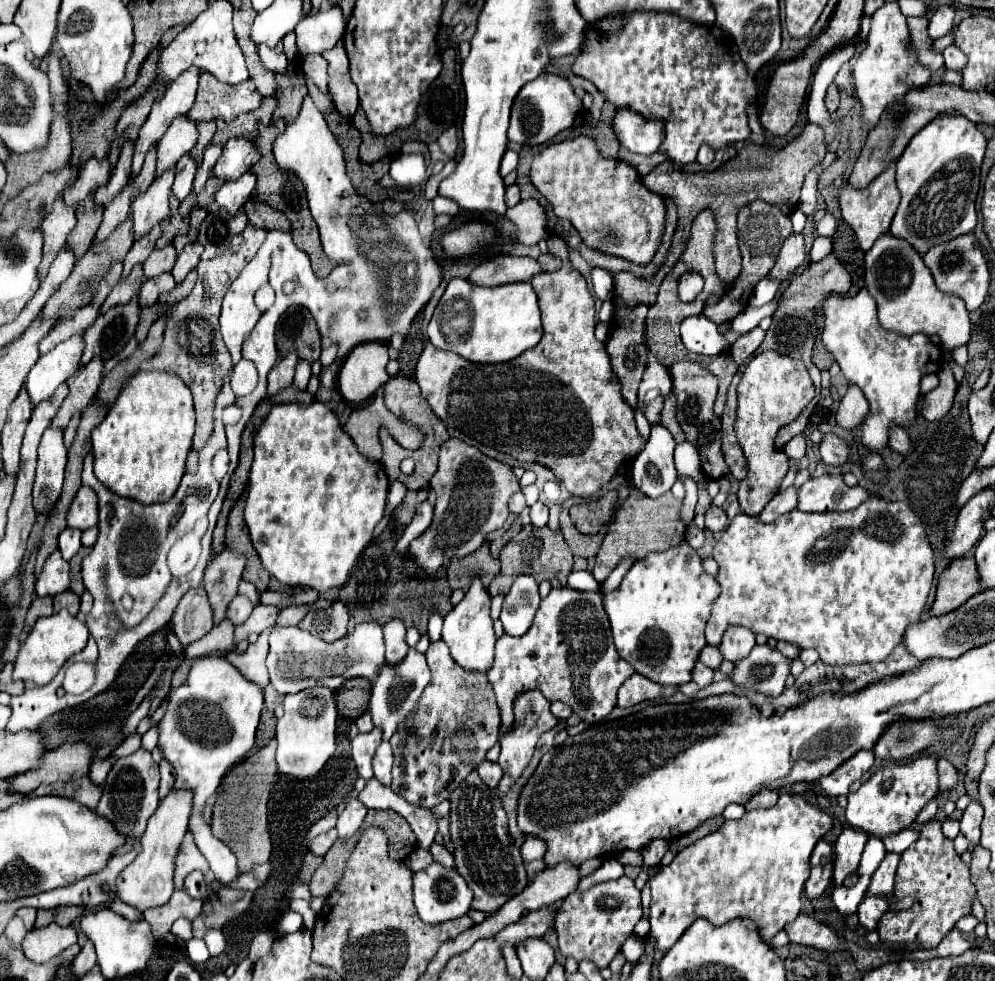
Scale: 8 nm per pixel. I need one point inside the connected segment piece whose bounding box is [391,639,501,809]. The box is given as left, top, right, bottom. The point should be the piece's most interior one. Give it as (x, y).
(457, 722)

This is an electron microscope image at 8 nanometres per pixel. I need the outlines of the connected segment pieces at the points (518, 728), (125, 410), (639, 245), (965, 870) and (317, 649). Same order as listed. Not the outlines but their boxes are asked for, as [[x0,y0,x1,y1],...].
[[499,689,559,791],[93,371,195,505],[531,135,665,263],[877,819,977,949],[267,623,385,695]]

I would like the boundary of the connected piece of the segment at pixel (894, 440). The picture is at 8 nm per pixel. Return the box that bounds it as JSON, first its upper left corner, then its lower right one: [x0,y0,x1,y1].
[889,425,911,455]

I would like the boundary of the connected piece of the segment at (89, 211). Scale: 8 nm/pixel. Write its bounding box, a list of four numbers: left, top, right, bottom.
[67,199,103,261]

